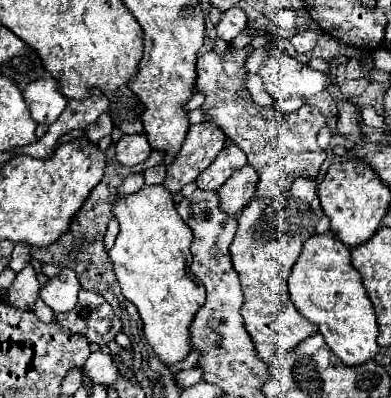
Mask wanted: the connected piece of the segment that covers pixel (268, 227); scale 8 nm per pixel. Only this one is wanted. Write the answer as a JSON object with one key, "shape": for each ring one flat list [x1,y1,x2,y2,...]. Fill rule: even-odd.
{"shape":[[299,177,293,181,289,193,281,197,255,197,239,215,239,227,229,251,245,295,241,307,245,329,253,339,257,355,265,363,271,363,277,353,287,353,299,341,317,333,317,325,305,319,291,303,287,275,301,255,303,243,315,235,315,225,321,217,323,209,317,197,317,179,313,177]]}

